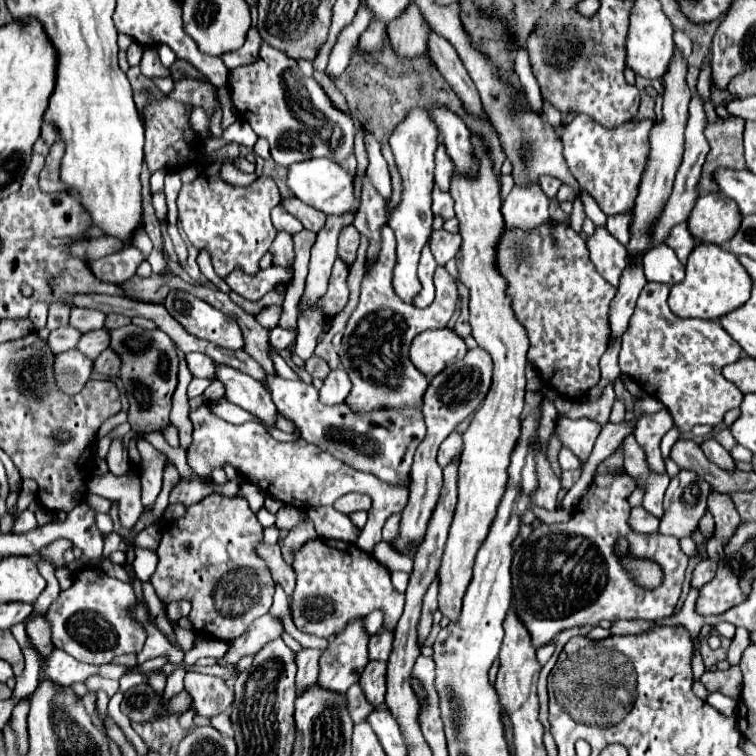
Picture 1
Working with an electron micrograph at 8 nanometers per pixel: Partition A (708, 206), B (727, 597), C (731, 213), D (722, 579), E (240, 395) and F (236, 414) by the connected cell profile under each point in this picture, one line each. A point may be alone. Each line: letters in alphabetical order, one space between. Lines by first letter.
A C
B D
E
F

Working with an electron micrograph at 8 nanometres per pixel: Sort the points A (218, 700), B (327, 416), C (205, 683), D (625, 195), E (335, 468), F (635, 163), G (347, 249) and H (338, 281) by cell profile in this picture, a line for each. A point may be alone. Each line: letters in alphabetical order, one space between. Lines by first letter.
A C
B
D F
E
G
H

